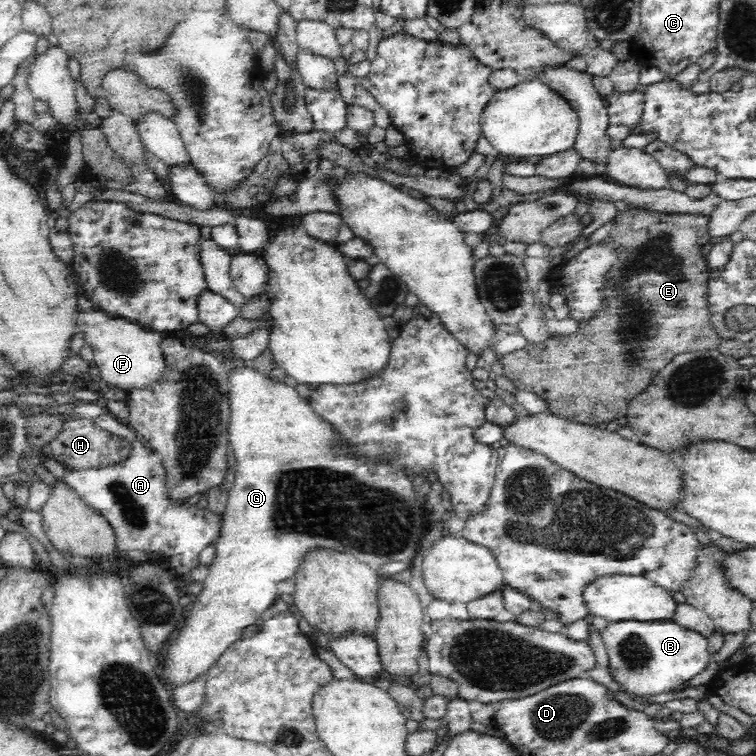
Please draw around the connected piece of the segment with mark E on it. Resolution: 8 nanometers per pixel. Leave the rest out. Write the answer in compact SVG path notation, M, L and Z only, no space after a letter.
M628 205L628 208L618 211L616 220L612 224L612 230L607 236L607 244L615 254L615 261L609 266L609 269L603 274L603 287L599 290L601 301L599 309L587 319L580 319L577 322L577 331L573 333L556 333L548 334L543 341L530 342L527 341L526 346L506 354L502 358L501 364L504 368L504 374L512 380L512 384L518 390L532 392L537 394L541 400L545 401L545 406L548 408L548 413L570 420L572 422L580 422L590 426L597 426L603 422L608 425L612 420L623 422L628 409L628 405L636 396L642 392L655 377L655 374L666 366L673 356L683 353L684 351L695 350L714 350L719 348L719 344L723 339L717 335L710 322L708 312L708 301L706 293L706 282L708 276L708 263L706 256L702 254L703 246L710 240L707 224L708 216L698 214L664 214L660 212L650 212L645 208L634 207Z

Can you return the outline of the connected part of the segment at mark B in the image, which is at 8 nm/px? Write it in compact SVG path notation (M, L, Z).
M632 619L608 622L601 630L608 655L608 672L626 692L648 697L676 692L704 670L711 661L707 636L680 626L673 619Z

